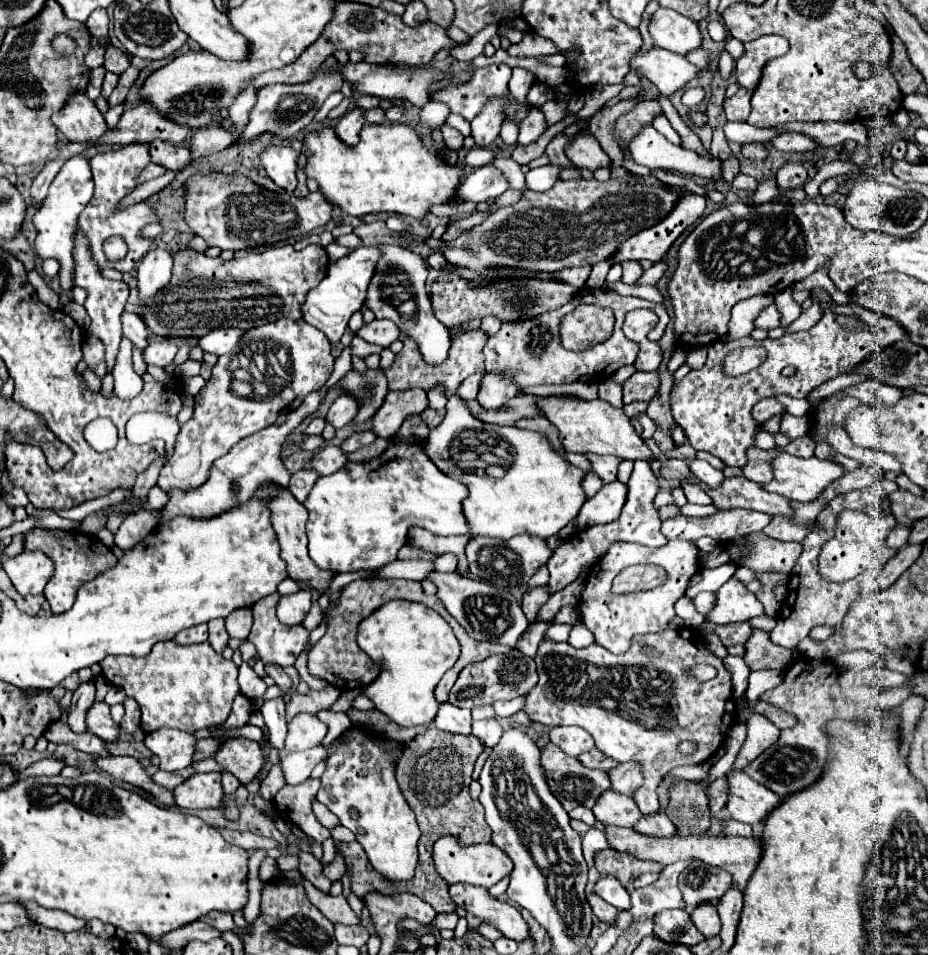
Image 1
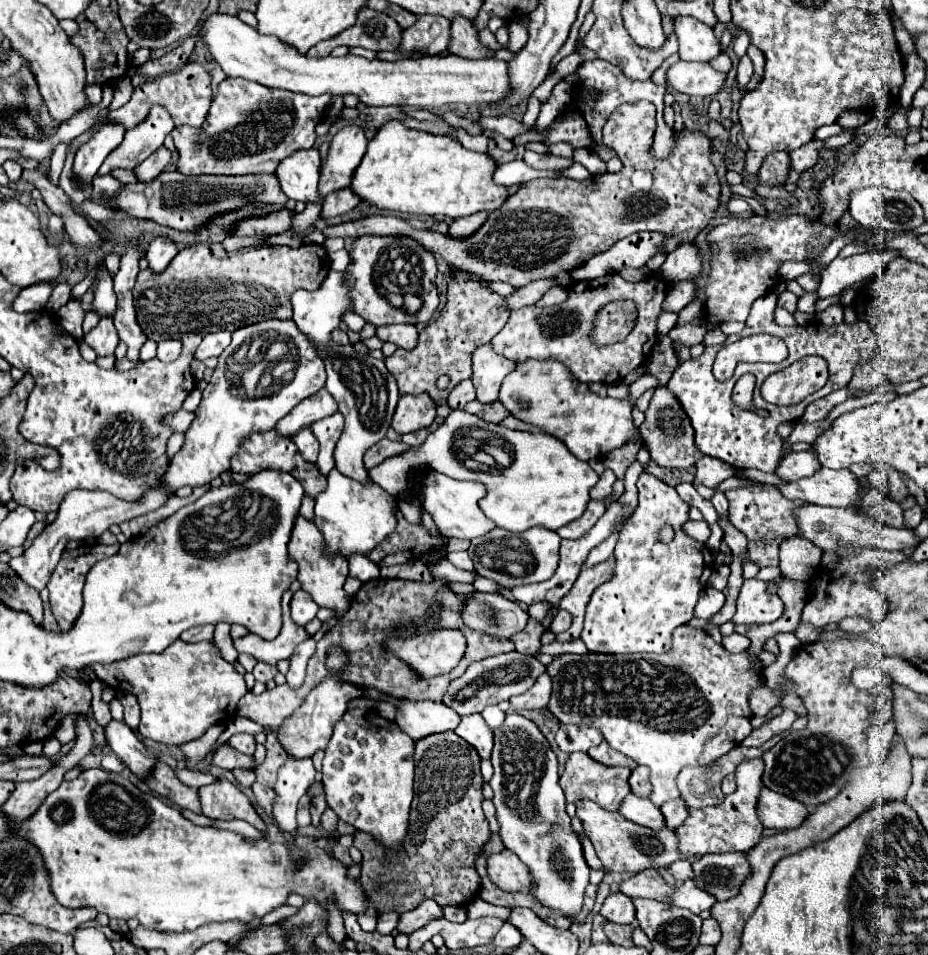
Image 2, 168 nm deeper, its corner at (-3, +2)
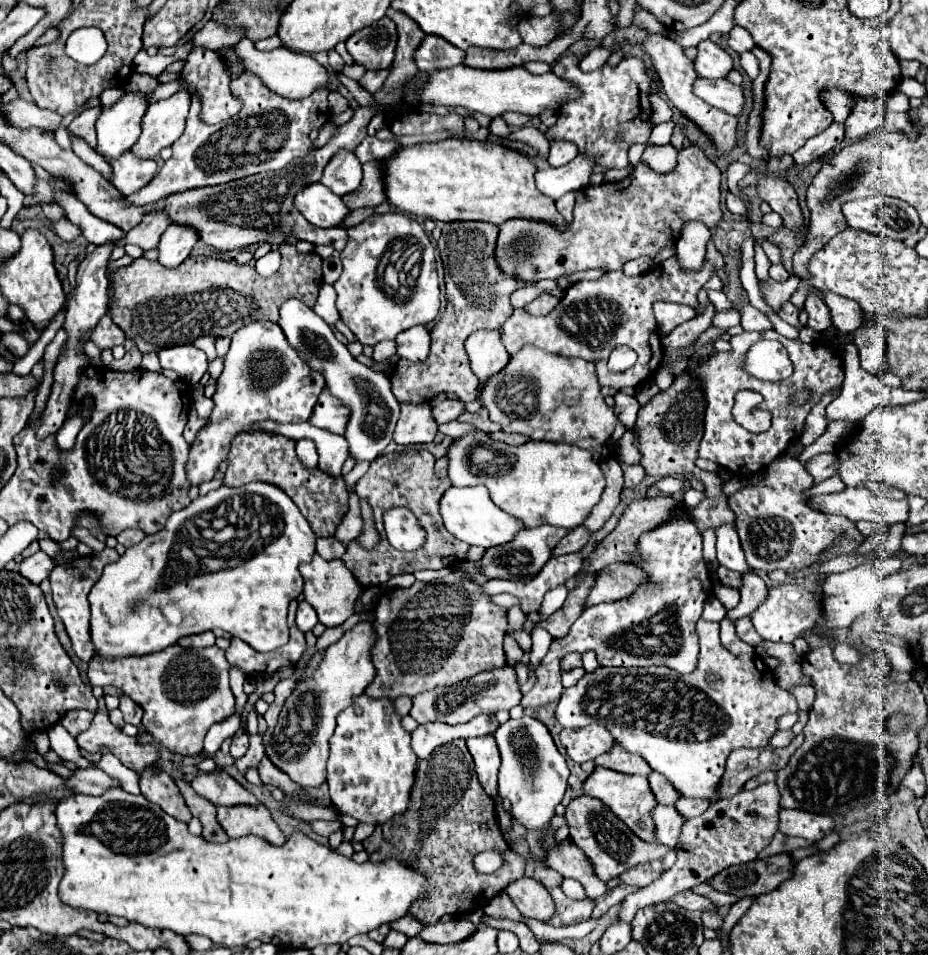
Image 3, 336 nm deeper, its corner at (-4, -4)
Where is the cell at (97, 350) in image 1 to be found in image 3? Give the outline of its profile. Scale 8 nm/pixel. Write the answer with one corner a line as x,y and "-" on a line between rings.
104,315
100,325
96,325
90,341
96,343
100,349
108,349
108,347
122,345
126,341
126,337
124,337
122,329
110,319
110,315

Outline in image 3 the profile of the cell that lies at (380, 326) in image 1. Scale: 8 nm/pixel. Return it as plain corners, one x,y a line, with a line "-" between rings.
426,327
406,329
396,337
396,345
398,345
396,353
400,355
400,359
426,361
430,353
430,333

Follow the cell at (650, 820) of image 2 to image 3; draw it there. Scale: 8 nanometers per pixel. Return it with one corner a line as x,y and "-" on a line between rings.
658,805
652,811
652,817
656,819
656,839
674,849
678,845
678,837
680,837
680,829
686,823
686,819
676,811
676,807
666,807
666,805

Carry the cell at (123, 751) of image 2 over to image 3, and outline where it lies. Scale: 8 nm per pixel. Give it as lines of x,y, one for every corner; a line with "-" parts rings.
156,767
146,769
142,773
140,789
148,801
156,803
168,815
172,815
184,823
188,823
192,819
192,813
190,813
184,797
180,795
176,783
170,779
168,773
164,773
164,771
156,773

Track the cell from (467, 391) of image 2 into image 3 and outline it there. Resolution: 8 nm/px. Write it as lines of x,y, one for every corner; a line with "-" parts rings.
442,401
438,405
432,405
432,417
434,421
440,425
440,423
448,423
448,421
454,421
460,413
464,411
464,403
462,401

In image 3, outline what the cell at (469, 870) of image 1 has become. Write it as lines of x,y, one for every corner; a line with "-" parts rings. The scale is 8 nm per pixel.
522,877
510,883
504,891
510,895
510,899
520,909
520,913
528,919
538,919
546,923
556,911
554,901
546,891
546,887
540,881
534,881
530,877

